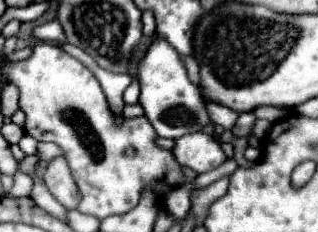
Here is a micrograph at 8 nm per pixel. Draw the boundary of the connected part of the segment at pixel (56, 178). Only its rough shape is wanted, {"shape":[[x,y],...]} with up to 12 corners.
{"shape":[[64,157],[44,171],[50,193],[66,207],[80,203],[78,187]]}

